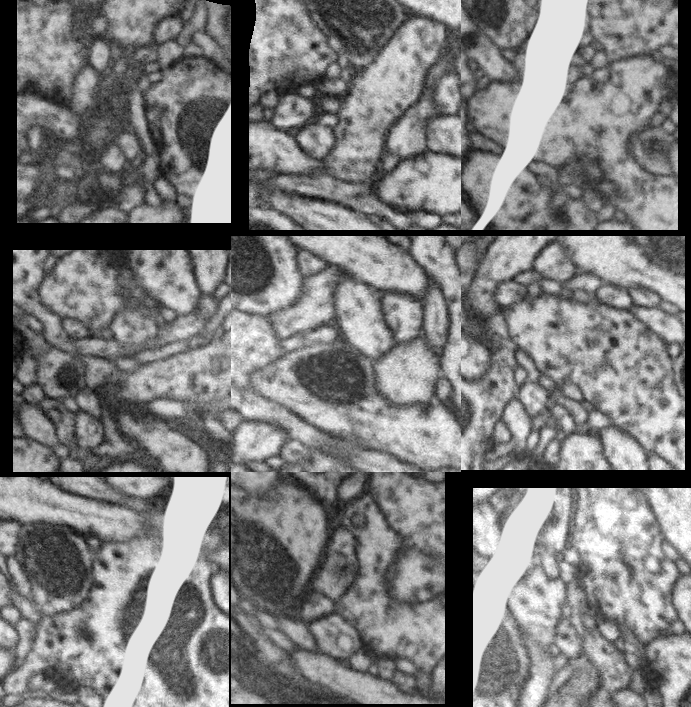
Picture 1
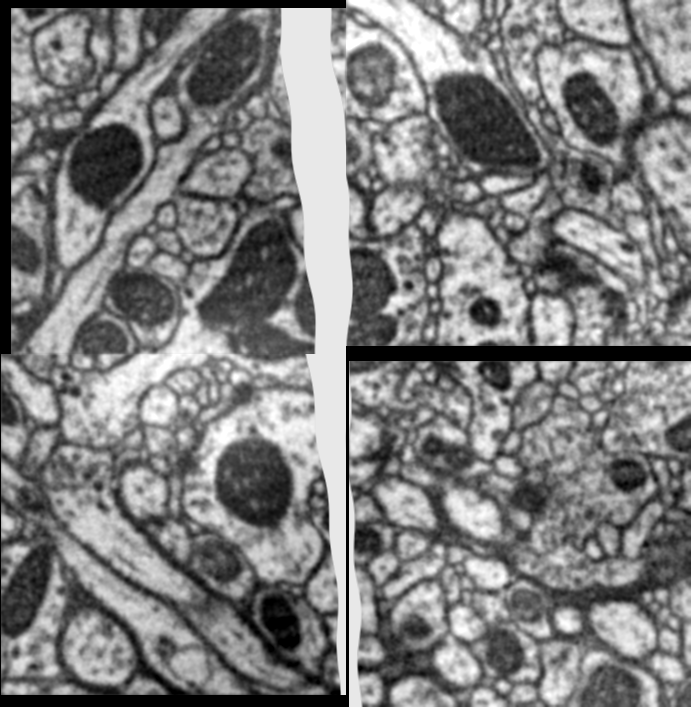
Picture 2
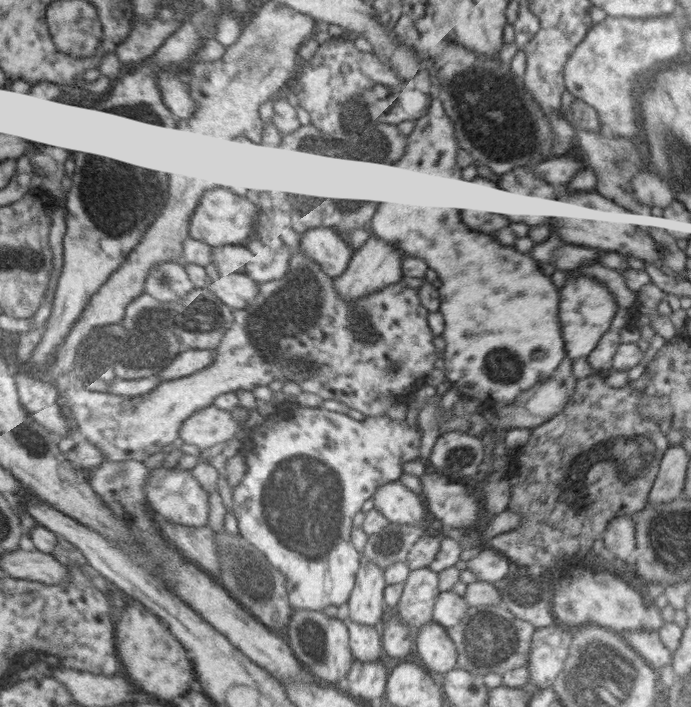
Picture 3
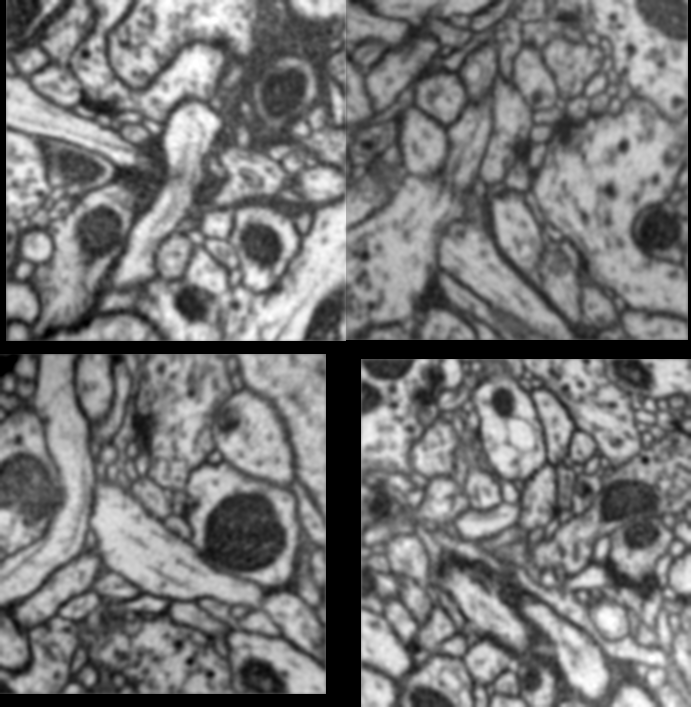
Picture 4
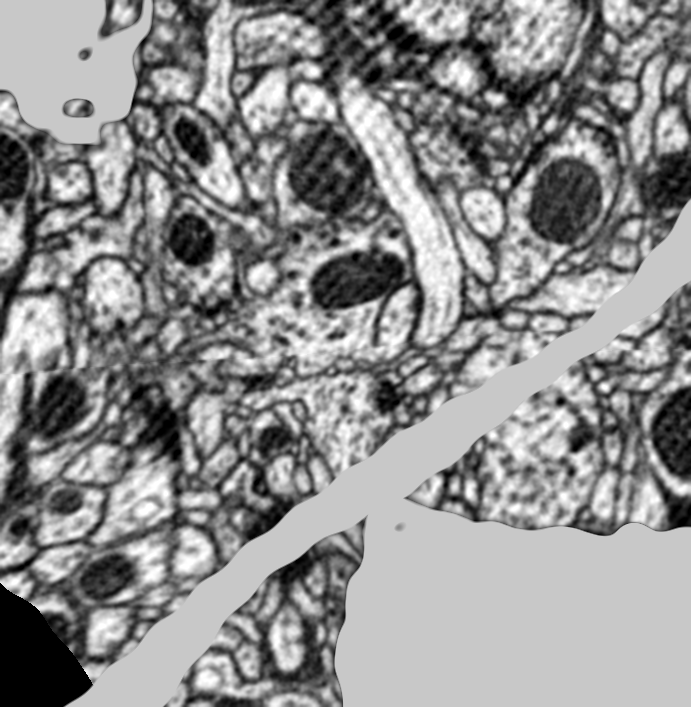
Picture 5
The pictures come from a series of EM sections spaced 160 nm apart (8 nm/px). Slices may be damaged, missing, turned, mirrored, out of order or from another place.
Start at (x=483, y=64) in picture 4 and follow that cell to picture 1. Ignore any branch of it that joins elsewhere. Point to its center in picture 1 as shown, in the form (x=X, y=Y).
(x=436, y=318)

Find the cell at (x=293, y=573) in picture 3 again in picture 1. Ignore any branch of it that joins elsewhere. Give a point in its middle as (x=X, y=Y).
(x=593, y=124)

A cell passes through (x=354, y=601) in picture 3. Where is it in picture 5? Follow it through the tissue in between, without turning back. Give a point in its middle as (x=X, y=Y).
(x=68, y=517)

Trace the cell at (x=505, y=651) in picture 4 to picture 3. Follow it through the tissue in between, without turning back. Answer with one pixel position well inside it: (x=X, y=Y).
(x=488, y=564)

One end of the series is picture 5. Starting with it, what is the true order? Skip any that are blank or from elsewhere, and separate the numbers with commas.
5, 1, 4, 2, 3

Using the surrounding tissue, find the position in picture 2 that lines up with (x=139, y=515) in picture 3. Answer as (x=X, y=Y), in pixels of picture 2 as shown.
(x=100, y=495)

